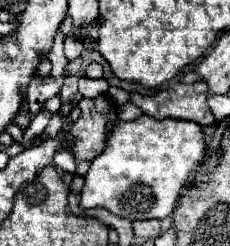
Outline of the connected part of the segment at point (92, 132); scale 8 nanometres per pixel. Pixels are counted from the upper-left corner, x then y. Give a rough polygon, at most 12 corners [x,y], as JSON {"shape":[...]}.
{"shape":[[106,95],[80,99],[82,117],[68,133],[74,137],[76,163],[100,155],[106,125],[118,121],[106,113]]}

